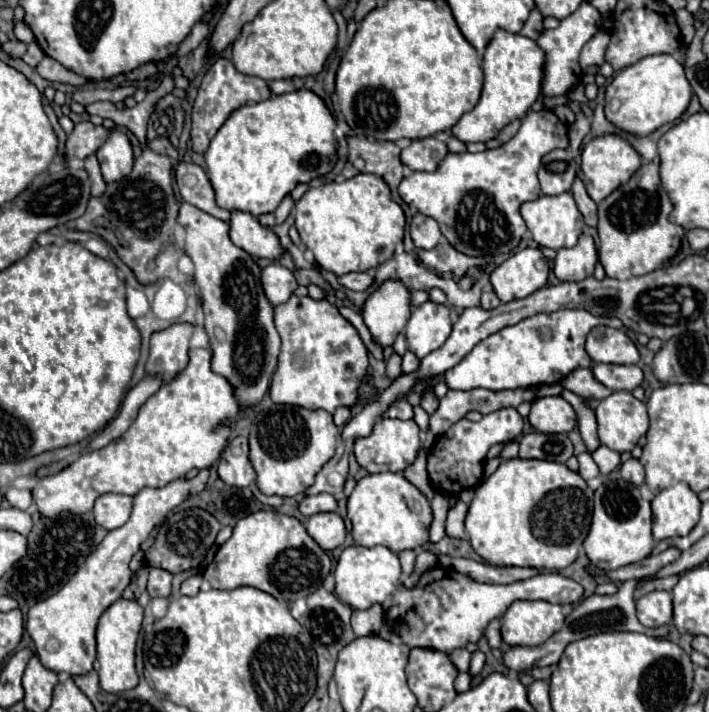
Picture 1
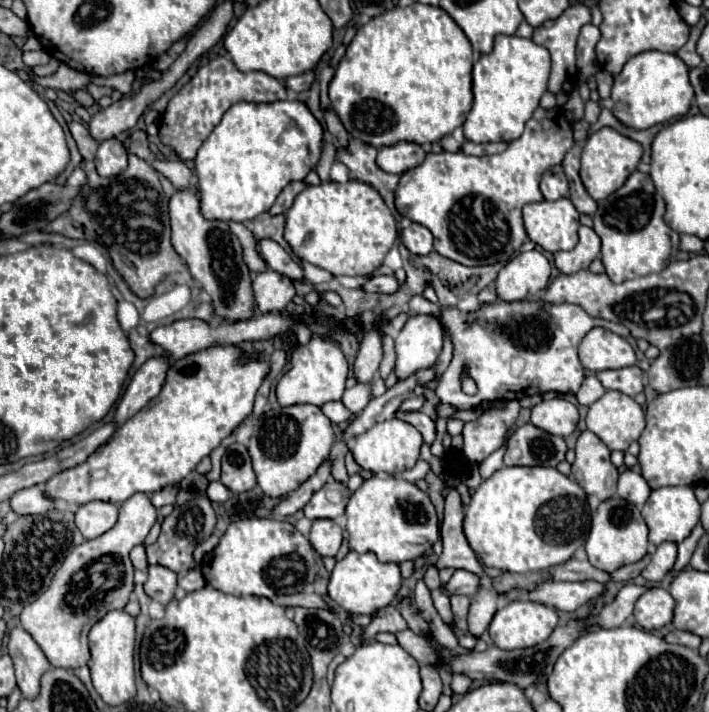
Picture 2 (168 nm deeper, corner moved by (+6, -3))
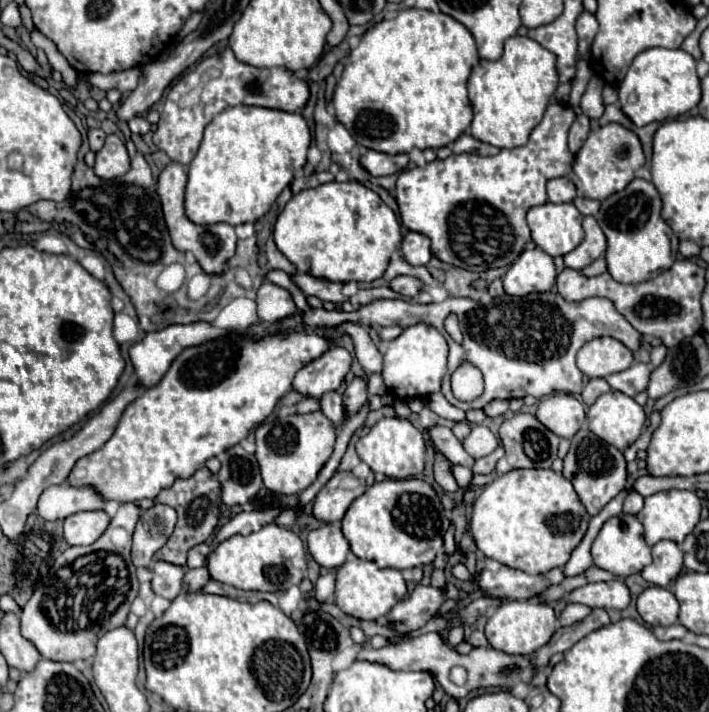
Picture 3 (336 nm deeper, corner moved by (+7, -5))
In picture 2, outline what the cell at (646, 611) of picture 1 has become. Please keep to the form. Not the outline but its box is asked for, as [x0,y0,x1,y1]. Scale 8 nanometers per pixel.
[634,587,674,631]

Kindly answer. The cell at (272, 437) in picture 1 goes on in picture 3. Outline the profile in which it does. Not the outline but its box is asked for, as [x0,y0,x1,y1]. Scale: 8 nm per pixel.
[255,411,335,495]

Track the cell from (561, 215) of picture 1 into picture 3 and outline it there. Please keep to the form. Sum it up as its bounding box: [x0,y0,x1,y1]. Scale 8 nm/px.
[527,203,583,257]

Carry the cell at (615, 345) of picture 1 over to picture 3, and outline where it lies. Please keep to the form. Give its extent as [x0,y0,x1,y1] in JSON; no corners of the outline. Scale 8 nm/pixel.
[577,337,633,377]

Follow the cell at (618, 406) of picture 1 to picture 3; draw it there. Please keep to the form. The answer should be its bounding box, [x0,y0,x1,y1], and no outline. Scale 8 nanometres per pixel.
[587,391,645,451]

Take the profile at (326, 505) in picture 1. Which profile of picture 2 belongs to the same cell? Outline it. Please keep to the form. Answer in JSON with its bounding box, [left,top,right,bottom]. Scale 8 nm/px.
[304,479,348,519]

